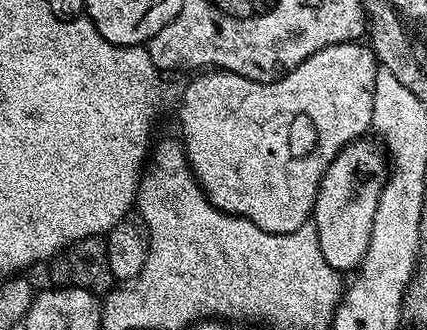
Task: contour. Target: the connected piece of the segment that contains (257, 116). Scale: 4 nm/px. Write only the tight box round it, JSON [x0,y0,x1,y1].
[180,42,380,235]

